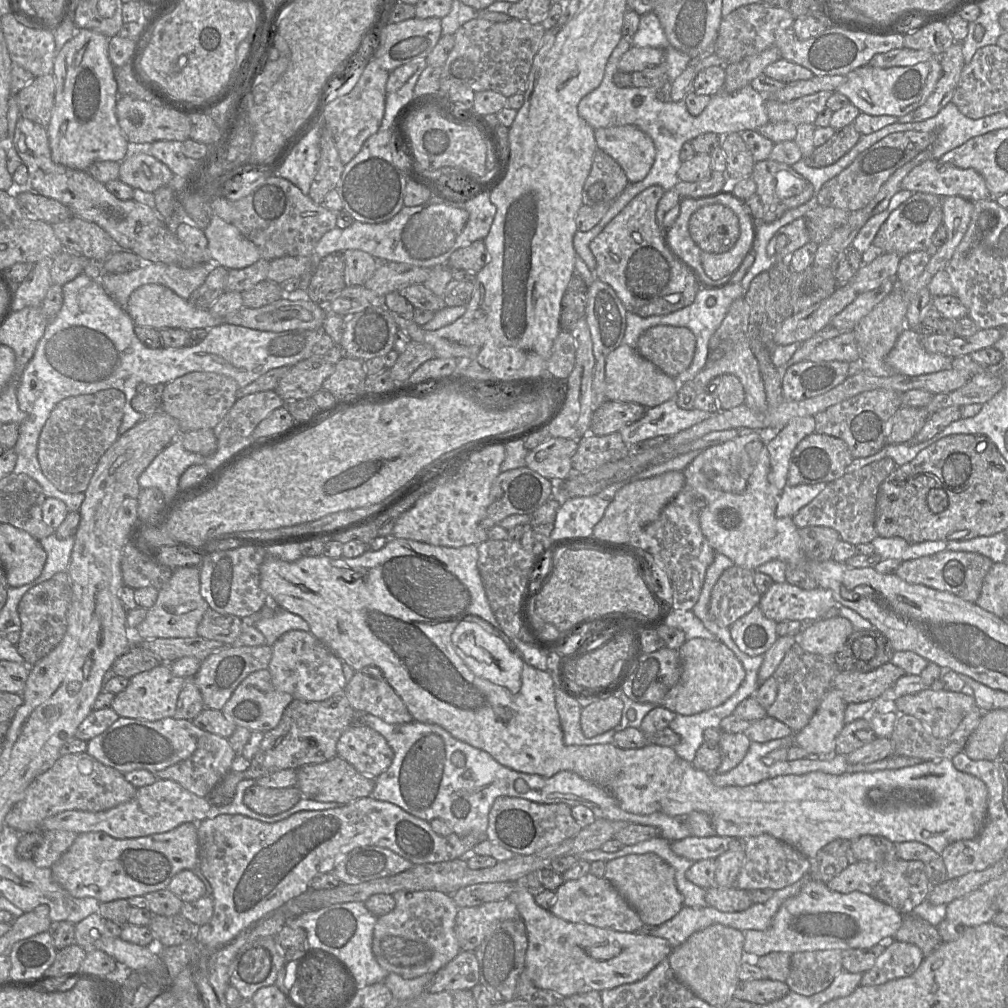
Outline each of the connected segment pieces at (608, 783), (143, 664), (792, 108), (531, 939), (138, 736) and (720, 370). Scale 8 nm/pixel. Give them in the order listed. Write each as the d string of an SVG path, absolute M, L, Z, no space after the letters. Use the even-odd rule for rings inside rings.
M393 539L379 551L367 549L356 558L330 558L326 556L302 556L295 562L286 562L273 557L266 557L260 567L260 587L268 595L269 601L278 608L285 609L304 619L310 632L325 647L333 652L342 662L351 666L356 672L365 667L376 667L382 677L400 696L415 721L436 724L449 732L454 738L489 753L497 762L515 771L537 774L543 777L567 770L597 785L611 794L620 807L634 814L652 814L661 812L671 816L687 815L690 812L702 812L709 816L719 836L728 836L746 840L761 834L769 834L798 849L810 860L828 843L836 839L854 840L862 835L883 836L895 844L906 841L918 841L931 847L941 855L949 844L973 839L982 831L988 809L988 788L976 776L957 770L951 759L923 761L913 766L898 769L882 769L875 771L845 772L828 774L813 771L803 775L783 775L763 780L748 786L716 786L709 773L696 769L692 763L681 758L672 747L649 743L638 749L623 749L615 744L566 745L560 717L556 708L555 684L548 671L539 670L524 661L524 657L513 641L504 633L489 605L482 578L478 570L478 546L466 545L458 548L435 546L408 539Z
M132 646L127 653L114 661L111 670L116 676L130 679L133 676L149 671L162 663L161 659L151 651L139 646Z
M820 91L791 102L766 99L766 113L770 122L790 122L796 126L814 124L818 115L826 109L832 91Z
M522 881L516 882L515 890L508 899L516 905L521 919L526 925L528 948L525 967L529 978L536 987L556 992L562 998L589 991L601 992L642 980L673 950L669 942L661 937L638 932L619 932L586 923L572 923L559 918L550 910L539 906L533 892Z
M119 717L108 729L87 742L86 752L122 774L148 770L157 779L175 781L204 798L231 771L237 756L227 738L201 730L191 720L173 717L157 721Z
M742 339L734 343L732 348L724 353L724 355L715 361L709 361L709 356L708 356L708 362L706 366L698 372L698 374L695 376L695 378L692 380L693 387L695 388L697 394L700 392L706 391L706 387L708 383L714 379L717 376L724 375L724 374L731 374L736 376L741 384L743 385L744 392L745 392L745 400L744 400L744 405L747 406L749 409L756 411L756 412L766 412L769 408L768 403L767 403L767 398L766 398L766 393L764 389L764 384L763 380L761 377L761 373L759 370L759 364L758 361L755 357L755 355L752 353L752 350L750 348L750 342L749 339Z

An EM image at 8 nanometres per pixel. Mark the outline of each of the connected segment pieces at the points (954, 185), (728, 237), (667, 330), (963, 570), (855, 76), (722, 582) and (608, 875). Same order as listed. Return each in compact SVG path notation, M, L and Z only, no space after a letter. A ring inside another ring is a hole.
M930 159L916 166L904 177L900 188L941 198L960 196L971 202L991 198L984 178L975 169L958 168L939 159Z
M707 205L691 216L689 233L695 244L704 252L722 254L737 243L740 236L739 220L728 207Z
M657 325L647 329L637 341L636 350L671 378L676 378L692 363L696 338L685 327Z
M944 550L929 556L902 561L895 574L908 583L947 591L975 603L993 563L991 559L979 553Z
M937 57L905 67L879 68L870 65L859 67L847 75L847 81L836 92L845 95L860 112L871 116L904 116L922 105L933 92L941 76Z
M733 565L718 578L709 601L708 616L720 627L730 627L738 619L748 614L755 606L759 606L762 594L754 584L754 571Z
M655 853L629 854L606 862L605 878L638 913L645 925L659 926L684 907L684 897L677 888L675 869Z

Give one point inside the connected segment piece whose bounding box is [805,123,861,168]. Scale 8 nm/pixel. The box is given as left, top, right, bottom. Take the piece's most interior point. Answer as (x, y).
(843, 140)

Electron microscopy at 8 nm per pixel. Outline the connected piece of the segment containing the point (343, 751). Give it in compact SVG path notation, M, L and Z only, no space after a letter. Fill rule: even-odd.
M351 725L337 742L337 755L358 772L376 778L389 768L394 752L386 739L368 725Z

